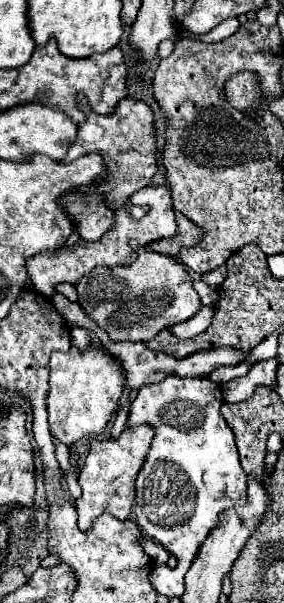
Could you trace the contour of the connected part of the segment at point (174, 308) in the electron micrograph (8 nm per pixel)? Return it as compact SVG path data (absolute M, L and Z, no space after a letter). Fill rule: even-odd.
M141 248L137 260L129 266L97 266L75 286L81 308L115 342L147 342L157 336L159 330L185 322L203 308L201 298L193 288L193 280L183 266L151 248Z

